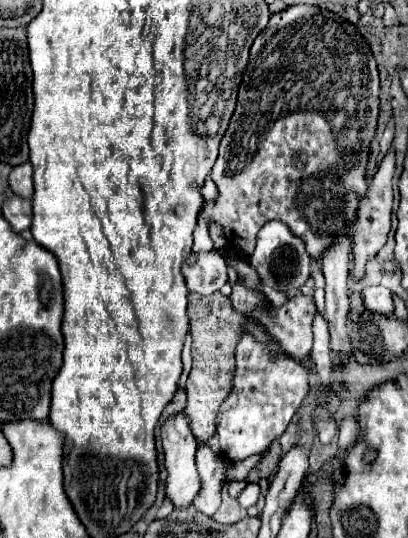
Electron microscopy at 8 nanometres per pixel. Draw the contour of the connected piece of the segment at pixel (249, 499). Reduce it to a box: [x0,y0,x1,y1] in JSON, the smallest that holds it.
[237,484,259,508]

